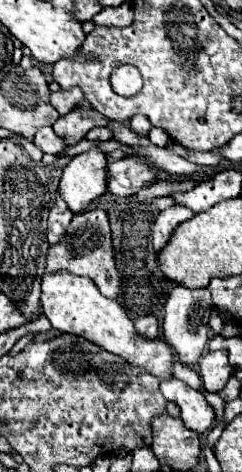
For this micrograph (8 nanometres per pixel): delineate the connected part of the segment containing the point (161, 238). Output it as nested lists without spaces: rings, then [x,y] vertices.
[[[175,205],[175,207],[169,207],[165,211],[161,211],[161,215],[157,217],[155,225],[153,225],[153,247],[155,247],[155,253],[159,253],[171,239],[173,231],[177,225],[189,221],[195,213],[183,205]]]

